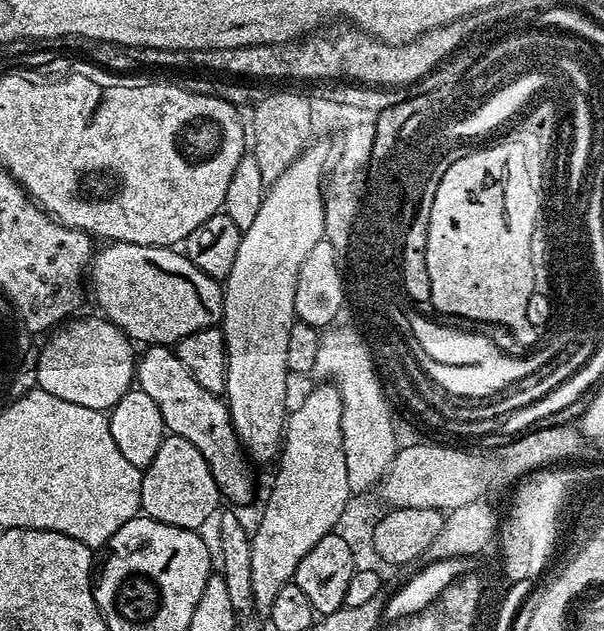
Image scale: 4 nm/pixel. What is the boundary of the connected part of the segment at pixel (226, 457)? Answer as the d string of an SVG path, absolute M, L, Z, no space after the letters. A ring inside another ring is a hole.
M151 344L143 352L146 353L143 356L141 353L136 360L136 387L156 402L167 433L185 438L200 450L204 462L208 462L208 470L212 470L212 478L216 478L219 493L225 499L227 496L234 504L248 503L254 496L254 476L250 473L252 464L238 440L225 399L217 392L204 390L204 386L192 378L188 366L180 362L173 347Z

